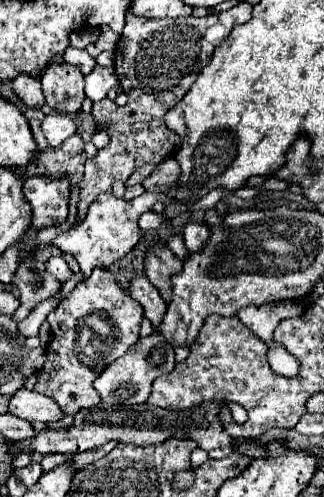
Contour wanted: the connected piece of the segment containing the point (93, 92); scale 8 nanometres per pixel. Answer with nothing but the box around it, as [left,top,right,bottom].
[84,66,118,102]

